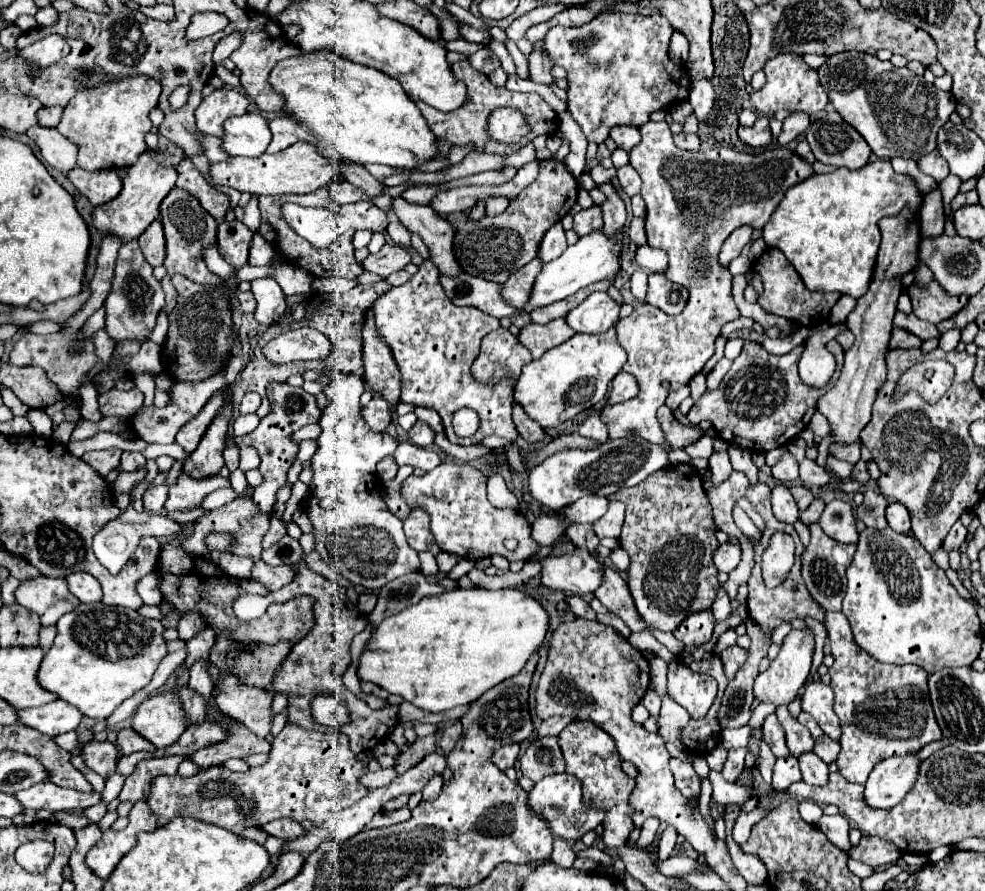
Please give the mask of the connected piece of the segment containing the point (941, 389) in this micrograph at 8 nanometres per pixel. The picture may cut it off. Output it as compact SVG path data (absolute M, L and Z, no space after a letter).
M924 360L902 374L894 396L900 398L904 392L918 392L928 404L936 404L950 388L952 378L954 368L944 360Z

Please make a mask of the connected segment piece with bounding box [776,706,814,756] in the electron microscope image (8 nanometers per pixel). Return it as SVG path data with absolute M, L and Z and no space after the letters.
M778 706L778 708L776 708L776 716L778 716L780 724L782 724L784 730L786 730L786 744L788 744L788 748L790 748L792 756L798 756L798 754L802 754L802 752L806 752L806 750L812 750L814 740L812 740L808 728L802 726L796 718L792 718L786 706Z

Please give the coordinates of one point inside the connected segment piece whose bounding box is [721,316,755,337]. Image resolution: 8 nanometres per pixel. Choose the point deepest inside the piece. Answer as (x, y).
(743, 322)

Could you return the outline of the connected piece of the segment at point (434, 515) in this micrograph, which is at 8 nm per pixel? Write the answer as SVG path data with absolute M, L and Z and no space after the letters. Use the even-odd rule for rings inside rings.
M442 462L420 478L412 474L402 482L400 494L410 510L422 508L430 514L434 540L444 552L456 556L464 554L462 558L474 562L492 554L500 554L508 560L528 560L538 550L530 538L530 524L520 516L520 512L494 508L486 498L486 476L470 464ZM506 538L518 540L514 552L504 546Z

